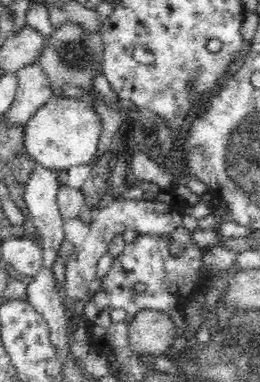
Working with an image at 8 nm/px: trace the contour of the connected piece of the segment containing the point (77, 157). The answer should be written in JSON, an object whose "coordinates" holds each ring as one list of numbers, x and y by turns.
{"coordinates":[[52,97,27,121,24,145,28,155,40,166,54,172,67,171,95,161,100,135,102,118,86,98]]}

